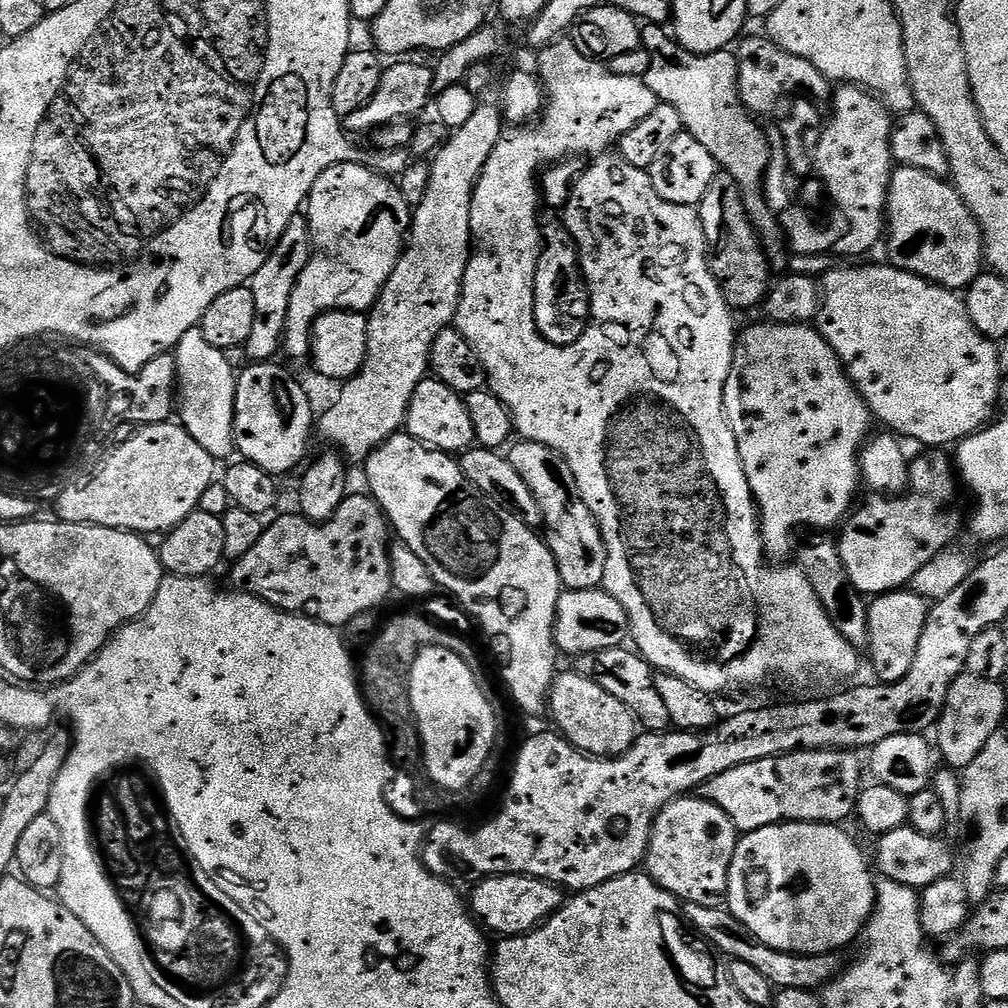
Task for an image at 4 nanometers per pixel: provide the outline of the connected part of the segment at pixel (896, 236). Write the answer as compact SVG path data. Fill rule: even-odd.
M897 167L888 187L888 206L886 209L886 244L891 267L912 272L924 280L941 284L953 290L967 289L968 285L981 275L986 260L984 229L966 207L959 192L947 179L930 174L918 168Z

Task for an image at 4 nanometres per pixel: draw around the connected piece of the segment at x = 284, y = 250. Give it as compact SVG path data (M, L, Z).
M298 214L288 223L277 244L272 245L266 262L252 275L250 287L254 294L254 330L250 330L247 342L247 359L252 362L272 362L277 359L276 351L281 351L288 312L291 310L291 298L302 270L312 257L312 234L308 231L308 217Z

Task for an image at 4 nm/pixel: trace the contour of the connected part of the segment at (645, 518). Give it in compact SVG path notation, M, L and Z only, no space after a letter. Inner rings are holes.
M547 114L541 115L538 122L531 126L509 127L500 137L498 146L494 146L494 154L490 154L472 195L470 226L474 247L464 275L454 327L464 335L466 342L470 342L470 346L474 346L478 358L482 358L482 366L488 375L487 391L493 392L508 407L515 435L520 440L538 442L560 453L560 457L570 466L576 491L580 493L582 502L586 502L590 514L594 514L608 551L603 591L618 598L618 602L622 602L628 612L630 640L635 651L653 669L669 676L678 676L709 694L732 692L735 688L752 688L755 684L762 683L768 675L781 676L784 680L796 682L822 673L833 676L836 680L854 675L860 664L861 653L849 640L842 638L840 631L834 627L822 602L818 602L818 594L814 594L814 586L810 586L808 575L799 566L784 568L788 566L777 566L766 559L756 499L752 497L750 482L738 454L738 442L734 438L734 430L730 430L730 422L724 409L724 391L732 369L738 327L736 328L736 320L732 317L734 309L724 297L716 275L712 273L708 239L699 211L690 204L675 204L663 200L658 190L654 190L654 182L648 177L647 171L630 166L619 155L604 156L597 164L589 163L585 167L584 175L576 181L572 189L566 211L572 215L576 224L582 223L584 219L592 220L595 216L600 219L601 225L596 224L592 228L593 252L586 256L587 263L588 260L592 263L586 268L587 287L591 293L591 319L588 328L572 345L554 345L542 336L535 324L535 274L542 249L542 196L538 191L538 173L545 166L551 165L553 160L552 120Z

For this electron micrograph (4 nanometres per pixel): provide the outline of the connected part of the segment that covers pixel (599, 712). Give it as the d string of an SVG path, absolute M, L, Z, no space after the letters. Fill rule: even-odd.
M561 671L557 675L552 684L552 692L548 695L548 708L556 719L555 727L562 733L564 739L590 756L601 758L621 756L634 746L638 735L635 714L622 702L618 702L614 694L602 690L598 682L581 676L579 671Z

